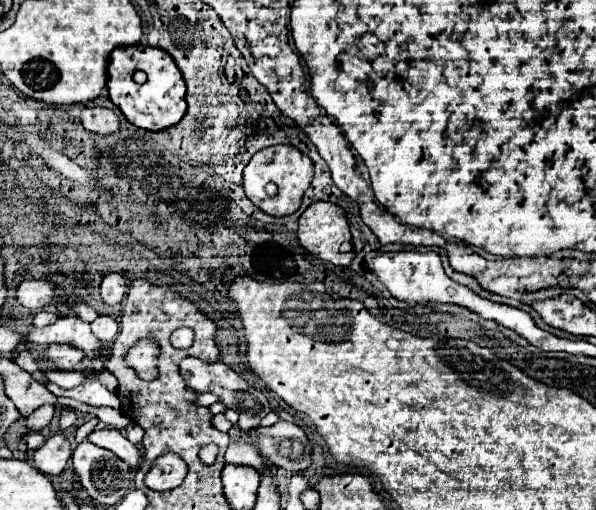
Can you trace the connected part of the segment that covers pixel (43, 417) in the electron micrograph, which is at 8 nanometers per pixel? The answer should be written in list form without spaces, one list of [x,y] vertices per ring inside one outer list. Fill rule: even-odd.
[[[41,405],[35,413],[31,413],[31,415],[27,417],[27,429],[31,429],[31,431],[41,431],[41,429],[45,429],[45,427],[49,425],[55,409],[57,409],[55,405]]]

